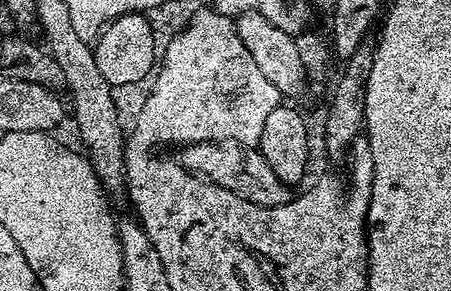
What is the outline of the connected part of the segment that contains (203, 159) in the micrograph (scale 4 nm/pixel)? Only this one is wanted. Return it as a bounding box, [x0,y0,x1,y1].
[177,141,293,207]

